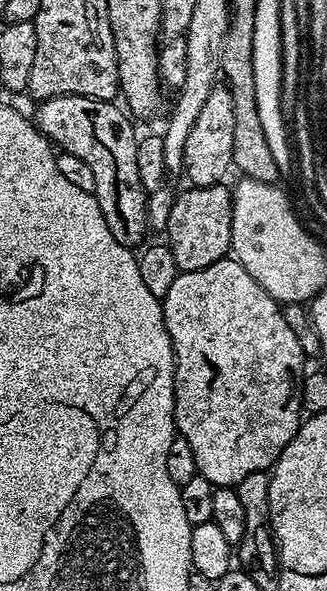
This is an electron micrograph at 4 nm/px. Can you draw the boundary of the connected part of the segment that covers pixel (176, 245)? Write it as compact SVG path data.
M214 184L204 188L191 186L186 190L188 192L180 191L176 195L165 231L166 247L170 248L180 272L201 270L205 266L213 266L213 262L224 259L231 251L233 234L233 202L230 187Z

